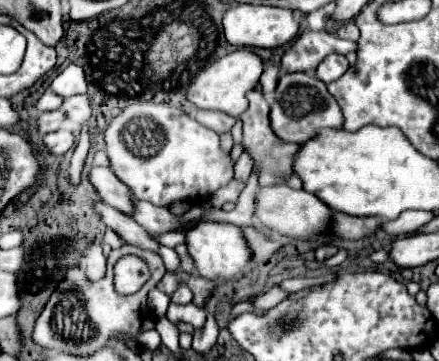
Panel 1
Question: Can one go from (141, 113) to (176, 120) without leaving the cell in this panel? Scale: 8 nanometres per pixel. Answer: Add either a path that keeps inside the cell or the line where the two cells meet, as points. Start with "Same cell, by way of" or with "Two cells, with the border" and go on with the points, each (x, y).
Same cell, by way of (158, 115), (175, 122)

